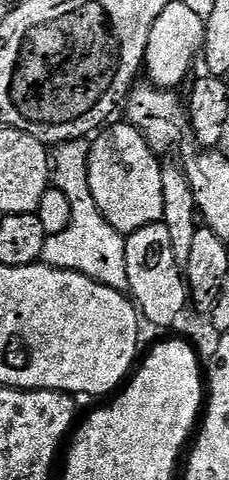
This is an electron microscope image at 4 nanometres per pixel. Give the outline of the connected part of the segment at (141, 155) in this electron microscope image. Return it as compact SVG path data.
M126 122L114 124L104 127L90 141L91 153L87 156L89 190L93 194L93 202L97 202L109 226L118 232L130 234L141 230L141 226L162 221L163 164L155 157L156 149L145 142L143 135L134 126Z

